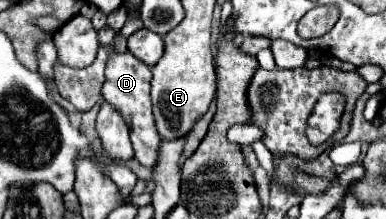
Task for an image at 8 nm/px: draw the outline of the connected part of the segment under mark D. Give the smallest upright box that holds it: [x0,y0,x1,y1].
[99,27,161,169]

